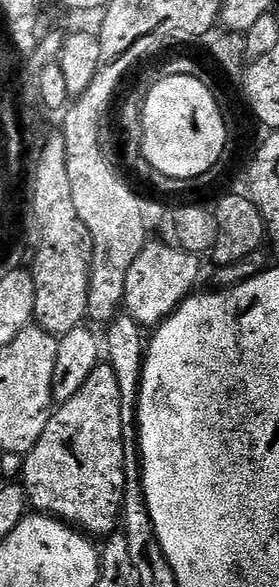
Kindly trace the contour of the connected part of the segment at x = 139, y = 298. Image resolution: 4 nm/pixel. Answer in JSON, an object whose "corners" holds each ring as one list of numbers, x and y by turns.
{"corners":[[148,240,126,273,123,305,127,313,144,328,152,328,163,322,189,294,193,293,195,286,192,285,200,278,201,259,165,242]]}

